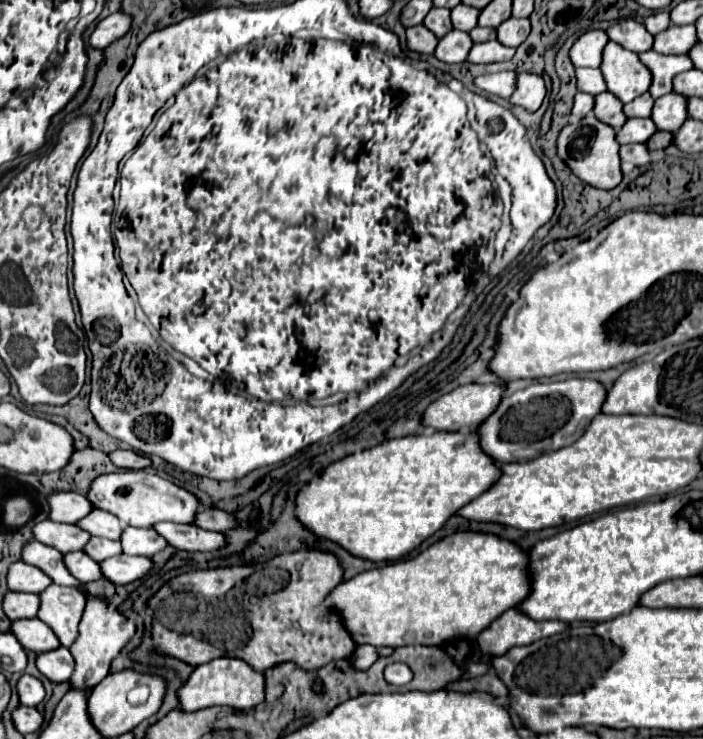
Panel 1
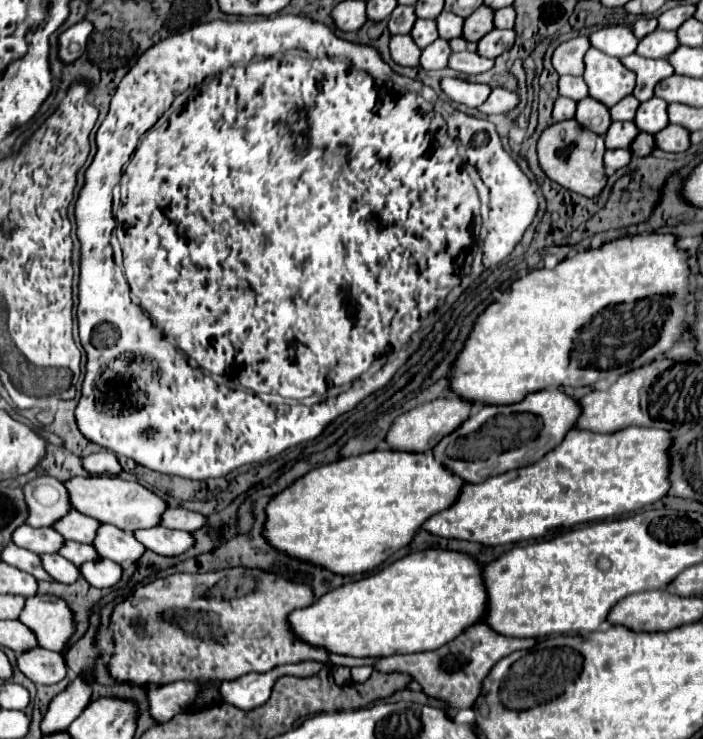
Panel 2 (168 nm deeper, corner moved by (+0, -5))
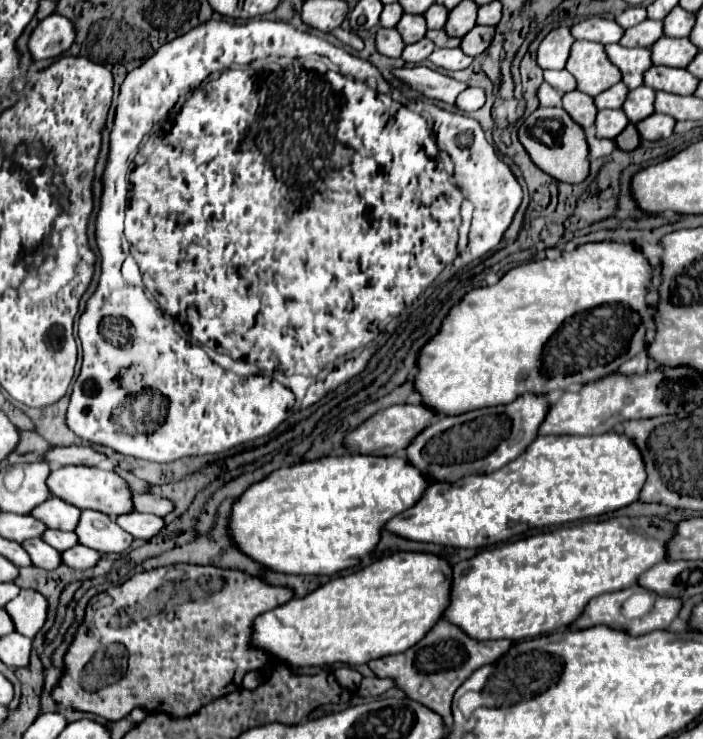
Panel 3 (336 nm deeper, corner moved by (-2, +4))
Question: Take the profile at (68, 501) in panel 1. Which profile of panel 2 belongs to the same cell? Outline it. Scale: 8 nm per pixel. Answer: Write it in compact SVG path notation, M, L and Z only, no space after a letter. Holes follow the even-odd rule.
M48 475L30 481L24 487L24 495L30 511L28 525L32 527L52 527L72 509L70 495L64 483Z

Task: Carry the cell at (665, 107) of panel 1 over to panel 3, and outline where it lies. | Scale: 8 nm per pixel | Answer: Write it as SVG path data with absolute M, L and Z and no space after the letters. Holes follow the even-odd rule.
M638 86L628 92L622 110L632 124L640 122L642 118L648 118L654 112L654 94L656 92L650 90L648 86Z

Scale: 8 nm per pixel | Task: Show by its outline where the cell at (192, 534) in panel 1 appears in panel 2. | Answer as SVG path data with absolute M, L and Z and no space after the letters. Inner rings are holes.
M150 527L150 529L140 529L134 531L136 539L150 551L166 557L176 557L194 547L196 539L186 533L186 531L172 531L166 527Z

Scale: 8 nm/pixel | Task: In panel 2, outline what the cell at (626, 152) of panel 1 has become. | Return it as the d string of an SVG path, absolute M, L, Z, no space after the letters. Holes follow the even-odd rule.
M620 149L620 151L606 151L606 155L604 155L606 171L618 171L618 169L626 167L630 161L632 161L632 151L628 151L628 149Z

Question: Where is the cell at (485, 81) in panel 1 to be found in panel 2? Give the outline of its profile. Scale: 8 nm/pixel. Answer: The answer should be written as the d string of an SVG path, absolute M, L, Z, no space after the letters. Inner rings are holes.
M442 79L442 91L458 103L468 107L480 107L492 93L492 87L486 83L468 83L462 79Z

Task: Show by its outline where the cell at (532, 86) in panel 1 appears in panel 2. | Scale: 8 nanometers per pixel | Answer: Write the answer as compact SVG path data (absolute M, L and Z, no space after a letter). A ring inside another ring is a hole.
M494 87L488 101L484 105L480 105L478 109L484 115L494 115L494 113L510 113L518 105L520 105L520 95L516 91L508 91L504 87Z

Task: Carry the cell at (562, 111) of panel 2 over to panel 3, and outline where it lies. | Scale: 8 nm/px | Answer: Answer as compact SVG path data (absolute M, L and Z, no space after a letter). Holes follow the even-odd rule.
M542 82L538 92L536 92L538 100L540 100L540 106L560 106L560 100L562 100L562 94L558 90L554 90L550 84Z

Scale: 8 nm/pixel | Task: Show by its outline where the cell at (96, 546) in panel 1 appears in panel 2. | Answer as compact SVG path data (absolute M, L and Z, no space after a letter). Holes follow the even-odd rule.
M66 541L64 547L58 551L62 557L66 557L68 561L76 563L78 567L82 563L88 563L88 561L94 561L98 559L98 553L92 545L84 545L84 543L76 543L76 541Z

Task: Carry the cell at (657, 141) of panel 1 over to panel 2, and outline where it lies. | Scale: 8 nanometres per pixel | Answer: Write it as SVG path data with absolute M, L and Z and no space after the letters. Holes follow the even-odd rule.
M640 133L632 143L632 153L638 157L646 157L654 151L654 147L656 147L656 137L650 133Z

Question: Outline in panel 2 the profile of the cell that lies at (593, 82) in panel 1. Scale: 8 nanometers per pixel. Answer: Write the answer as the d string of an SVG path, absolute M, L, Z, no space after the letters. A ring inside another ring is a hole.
M560 77L558 89L560 89L560 95L570 97L574 101L580 101L580 99L588 97L588 91L586 91L588 87L586 87L582 77Z

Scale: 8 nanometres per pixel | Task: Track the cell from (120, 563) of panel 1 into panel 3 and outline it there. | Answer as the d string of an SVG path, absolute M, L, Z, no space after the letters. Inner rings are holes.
M82 544L64 550L60 556L62 556L62 562L64 562L66 566L70 566L70 568L92 568L92 566L96 566L98 560L100 560L100 554L98 554L98 552L86 548L86 546L82 546Z

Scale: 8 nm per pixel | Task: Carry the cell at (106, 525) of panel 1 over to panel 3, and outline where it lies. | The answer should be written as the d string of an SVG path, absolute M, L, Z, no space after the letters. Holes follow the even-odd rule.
M54 496L38 504L30 512L30 516L44 522L48 528L58 528L58 530L74 530L74 526L78 524L78 514L80 510L76 506L70 506Z

